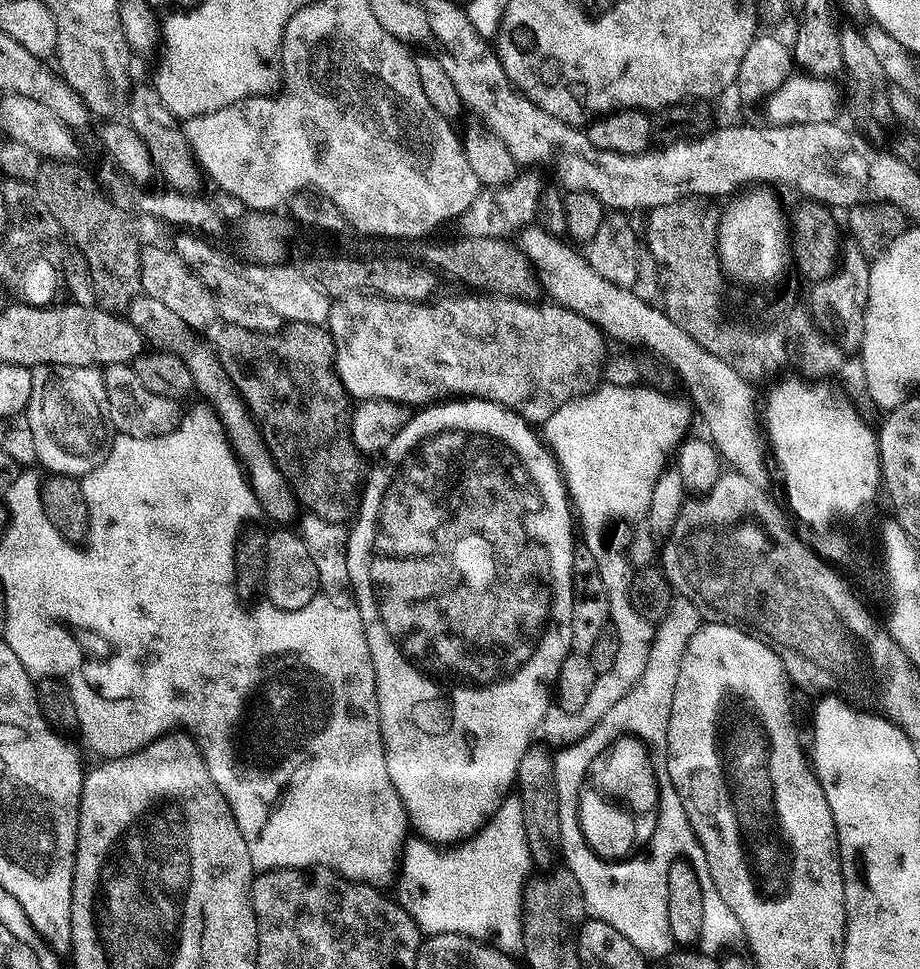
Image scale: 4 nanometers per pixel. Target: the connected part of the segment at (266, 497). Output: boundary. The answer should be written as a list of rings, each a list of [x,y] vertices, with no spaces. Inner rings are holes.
[[[146,295],[135,296],[130,302],[130,306],[126,309],[126,318],[131,322],[133,326],[139,331],[143,332],[145,337],[149,341],[152,340],[159,349],[162,350],[172,350],[177,346],[175,345],[175,340],[180,340],[180,344],[184,349],[179,349],[178,355],[183,358],[186,362],[186,370],[190,370],[190,378],[192,379],[192,387],[197,393],[201,392],[203,399],[207,401],[211,407],[216,409],[217,415],[220,417],[220,421],[224,424],[226,435],[229,439],[229,443],[232,445],[236,455],[242,458],[243,469],[246,471],[246,477],[249,484],[252,485],[252,490],[260,500],[260,506],[263,513],[267,514],[274,520],[277,520],[277,525],[288,526],[288,524],[297,519],[298,511],[298,501],[292,491],[292,485],[286,480],[280,484],[280,480],[272,480],[272,484],[268,484],[268,472],[264,472],[264,451],[268,449],[268,445],[264,439],[264,433],[262,431],[261,425],[257,423],[251,412],[248,410],[248,405],[244,403],[244,399],[240,397],[240,393],[236,391],[236,387],[232,385],[232,382],[226,370],[222,366],[220,359],[216,357],[215,347],[209,346],[208,348],[204,344],[196,344],[196,340],[193,331],[189,328],[186,322],[182,322],[182,318],[178,318],[178,314],[174,314],[174,310],[170,310],[169,307],[163,302],[157,302],[156,299],[150,298]]]

